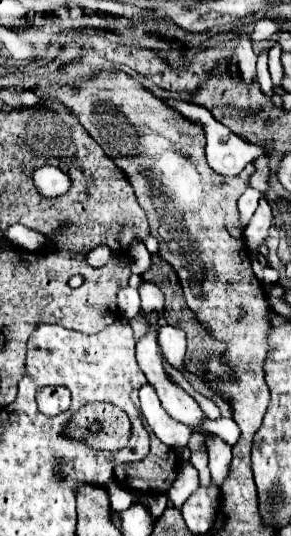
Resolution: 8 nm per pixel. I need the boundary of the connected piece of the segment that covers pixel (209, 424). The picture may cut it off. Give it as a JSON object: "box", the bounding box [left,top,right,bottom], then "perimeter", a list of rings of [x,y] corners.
{"box":[205,418,239,446],"perimeter":[[[229,418],[205,420],[205,430],[213,432],[219,438],[223,438],[223,442],[227,442],[229,446],[233,446],[237,442],[237,438],[239,438],[239,426]]]}

